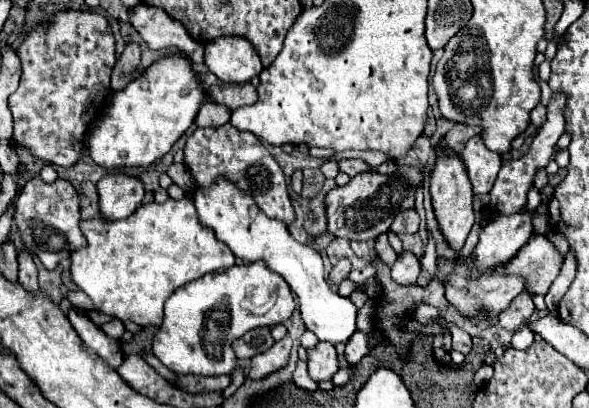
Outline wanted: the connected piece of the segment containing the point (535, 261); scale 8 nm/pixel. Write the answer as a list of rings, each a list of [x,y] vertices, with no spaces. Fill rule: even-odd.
[[[534,234],[518,252],[512,260],[506,264],[500,264],[492,268],[492,274],[502,274],[502,276],[522,276],[524,278],[524,290],[530,294],[548,294],[552,282],[560,274],[562,258],[556,254],[556,248],[546,236]]]

